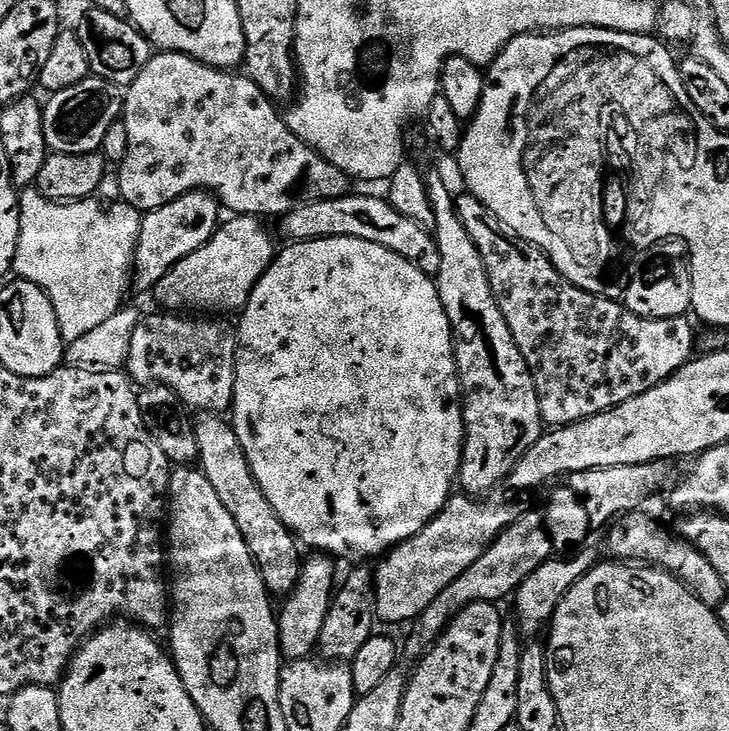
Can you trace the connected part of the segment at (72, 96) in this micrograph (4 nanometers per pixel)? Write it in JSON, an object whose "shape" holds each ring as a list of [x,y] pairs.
{"shape":[[[88,75],[78,86],[51,93],[43,105],[44,133],[52,152],[62,154],[90,154],[100,152],[110,126],[121,119],[124,110],[124,92],[121,85],[111,84],[97,76]]]}

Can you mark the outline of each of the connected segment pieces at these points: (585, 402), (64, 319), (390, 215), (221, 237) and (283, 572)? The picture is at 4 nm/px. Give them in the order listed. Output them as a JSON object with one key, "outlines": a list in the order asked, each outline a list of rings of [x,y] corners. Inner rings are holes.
{"outlines":[[[[457,195],[456,209],[462,226],[466,226],[466,234],[474,238],[474,246],[478,246],[478,254],[482,254],[498,310],[502,310],[502,318],[506,318],[506,326],[510,326],[510,334],[514,334],[522,358],[526,358],[526,366],[536,383],[540,413],[549,429],[564,428],[594,414],[602,414],[622,402],[630,402],[630,398],[646,394],[646,390],[668,380],[693,359],[696,332],[687,315],[665,320],[635,316],[619,299],[607,300],[607,295],[595,296],[571,284],[540,249],[518,238],[518,234],[514,234],[506,222],[494,218],[478,198]]],[[[24,190],[19,193],[18,203],[20,205],[20,233],[18,234],[18,246],[16,247],[16,257],[12,263],[15,275],[22,280],[30,281],[34,286],[38,286],[50,298],[54,306],[54,314],[58,318],[60,333],[65,342],[74,341],[90,330],[97,329],[102,322],[106,322],[115,312],[119,311],[125,303],[124,295],[134,280],[134,265],[136,263],[136,243],[140,233],[141,213],[137,212],[128,204],[123,202],[109,203],[107,207],[99,199],[89,198],[87,200],[74,200],[71,202],[57,202],[48,200],[41,192],[35,190]]],[[[349,194],[333,200],[310,202],[279,217],[278,224],[281,234],[286,238],[285,241],[294,244],[322,238],[362,238],[362,242],[386,246],[386,250],[394,250],[394,254],[406,258],[410,263],[419,264],[420,269],[428,276],[435,278],[438,274],[440,259],[435,235],[429,229],[418,226],[418,222],[398,214],[398,210],[394,210],[392,203],[383,195]]],[[[237,216],[225,219],[210,242],[203,244],[194,254],[182,258],[156,283],[154,297],[161,309],[172,314],[224,314],[244,311],[254,286],[266,274],[277,258],[278,247],[263,228],[259,216]]],[[[220,414],[197,416],[200,417],[195,417],[194,423],[198,438],[198,467],[204,473],[206,482],[214,486],[230,518],[234,518],[242,533],[242,542],[246,542],[266,590],[273,597],[287,597],[300,577],[301,545],[294,533],[284,525],[282,518],[274,514],[274,506],[270,506],[266,494],[262,494],[262,486],[258,486],[250,470],[250,462],[246,462],[246,450],[242,450],[242,442],[238,442],[238,434],[231,423]]]]}

